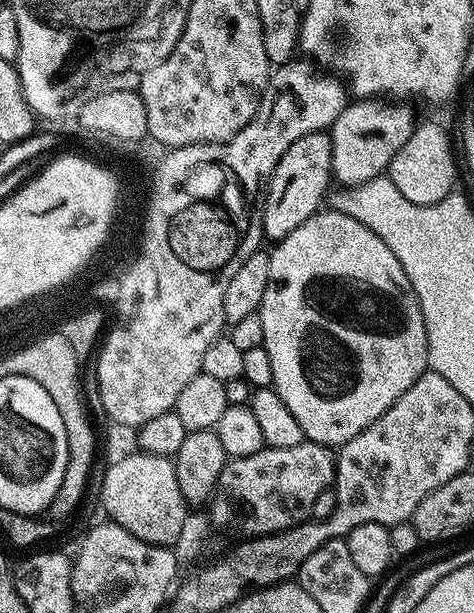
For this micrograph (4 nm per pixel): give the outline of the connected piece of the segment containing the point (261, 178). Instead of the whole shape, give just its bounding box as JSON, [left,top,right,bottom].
[167,59,350,186]

